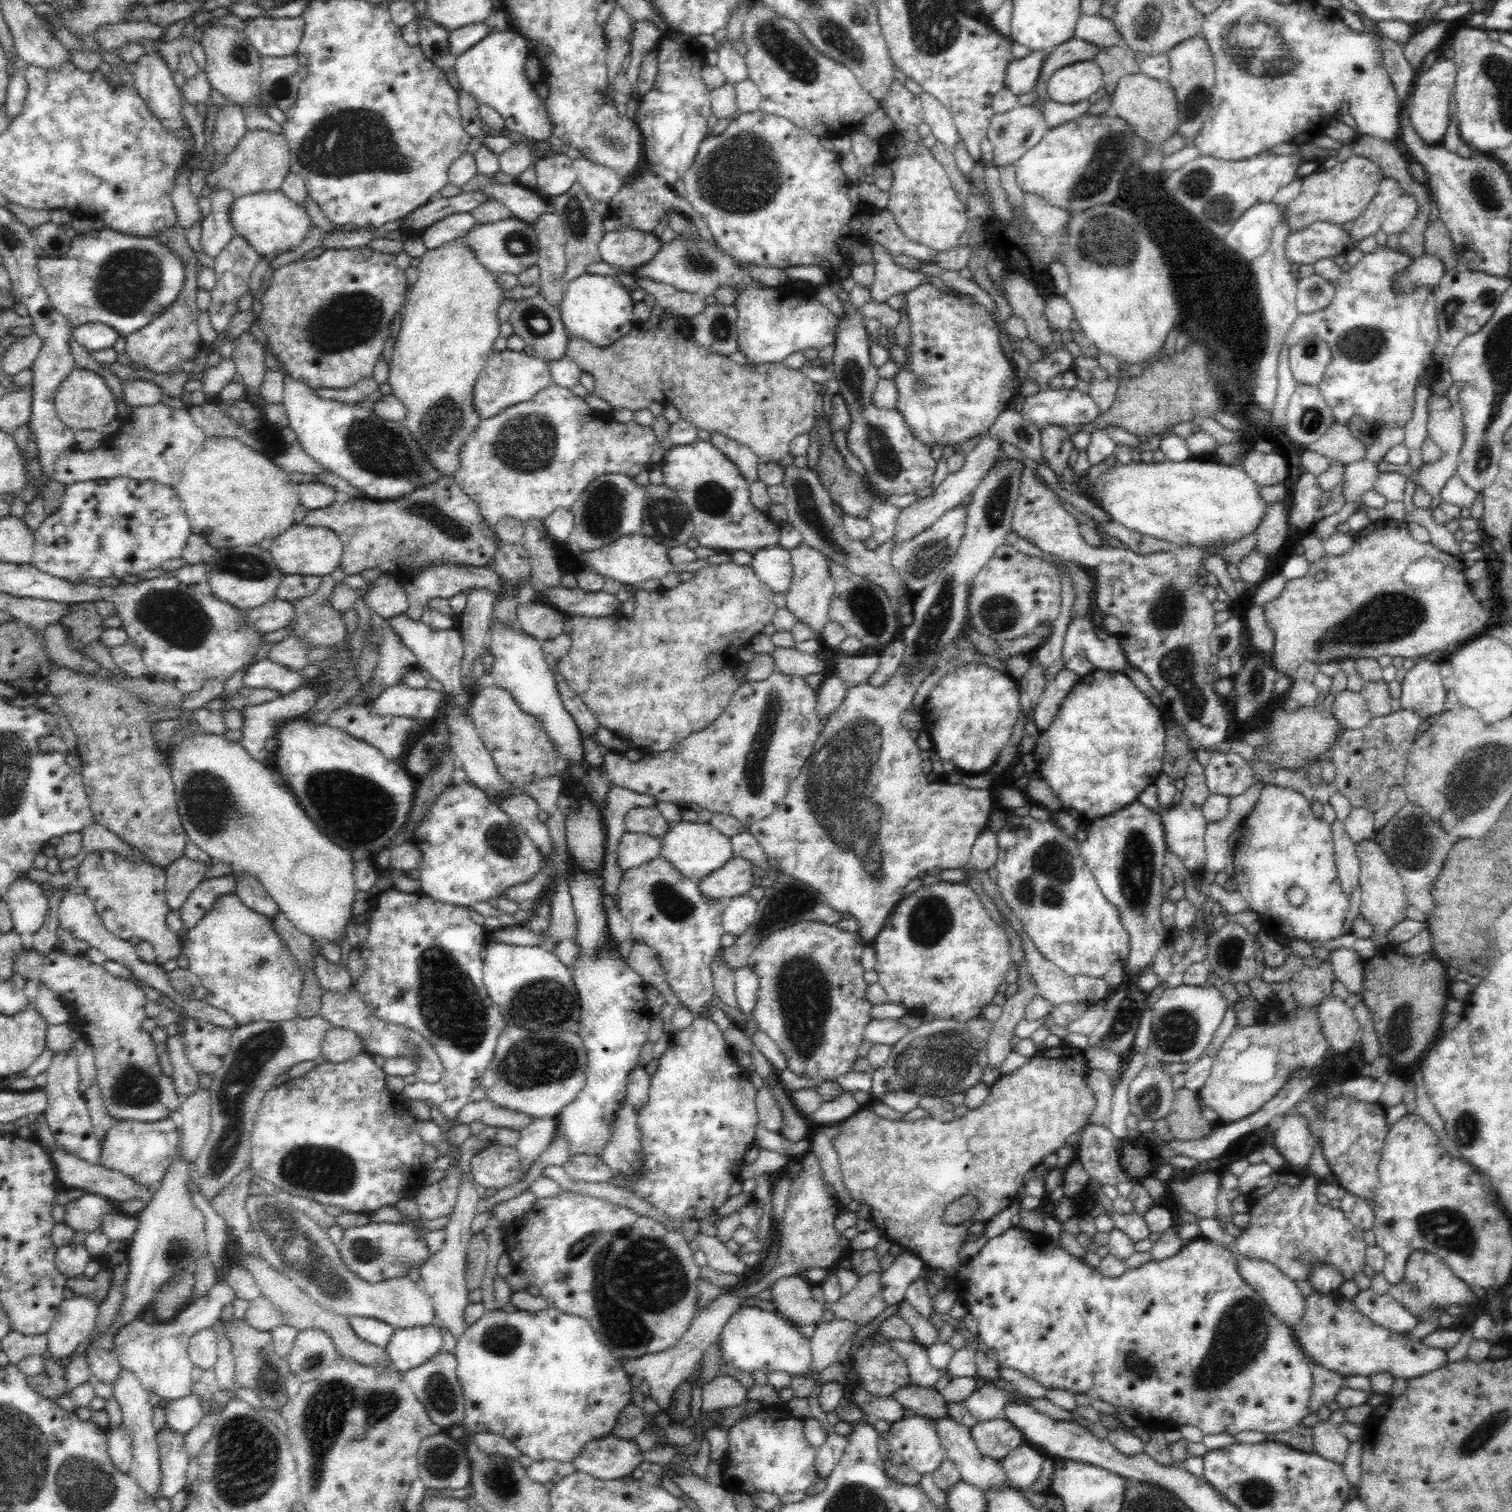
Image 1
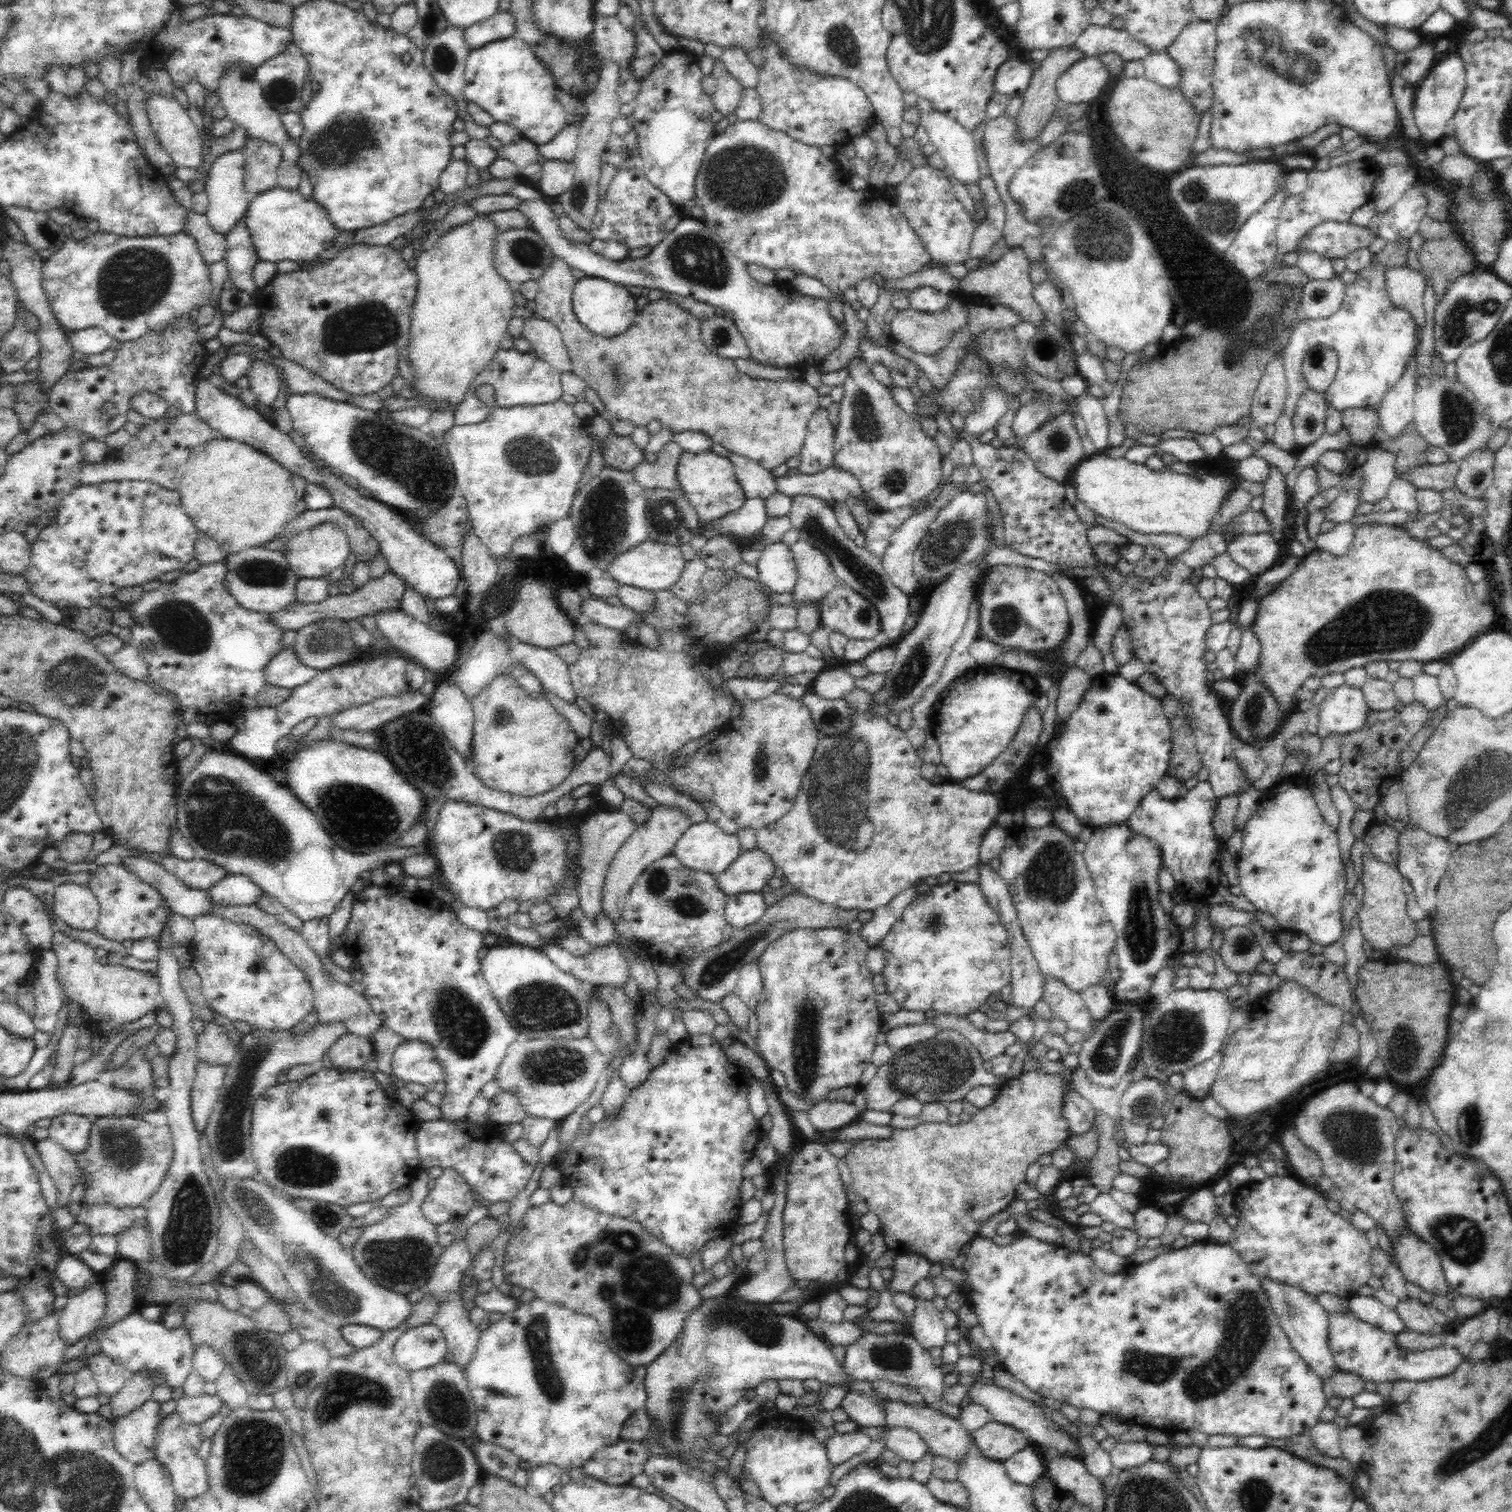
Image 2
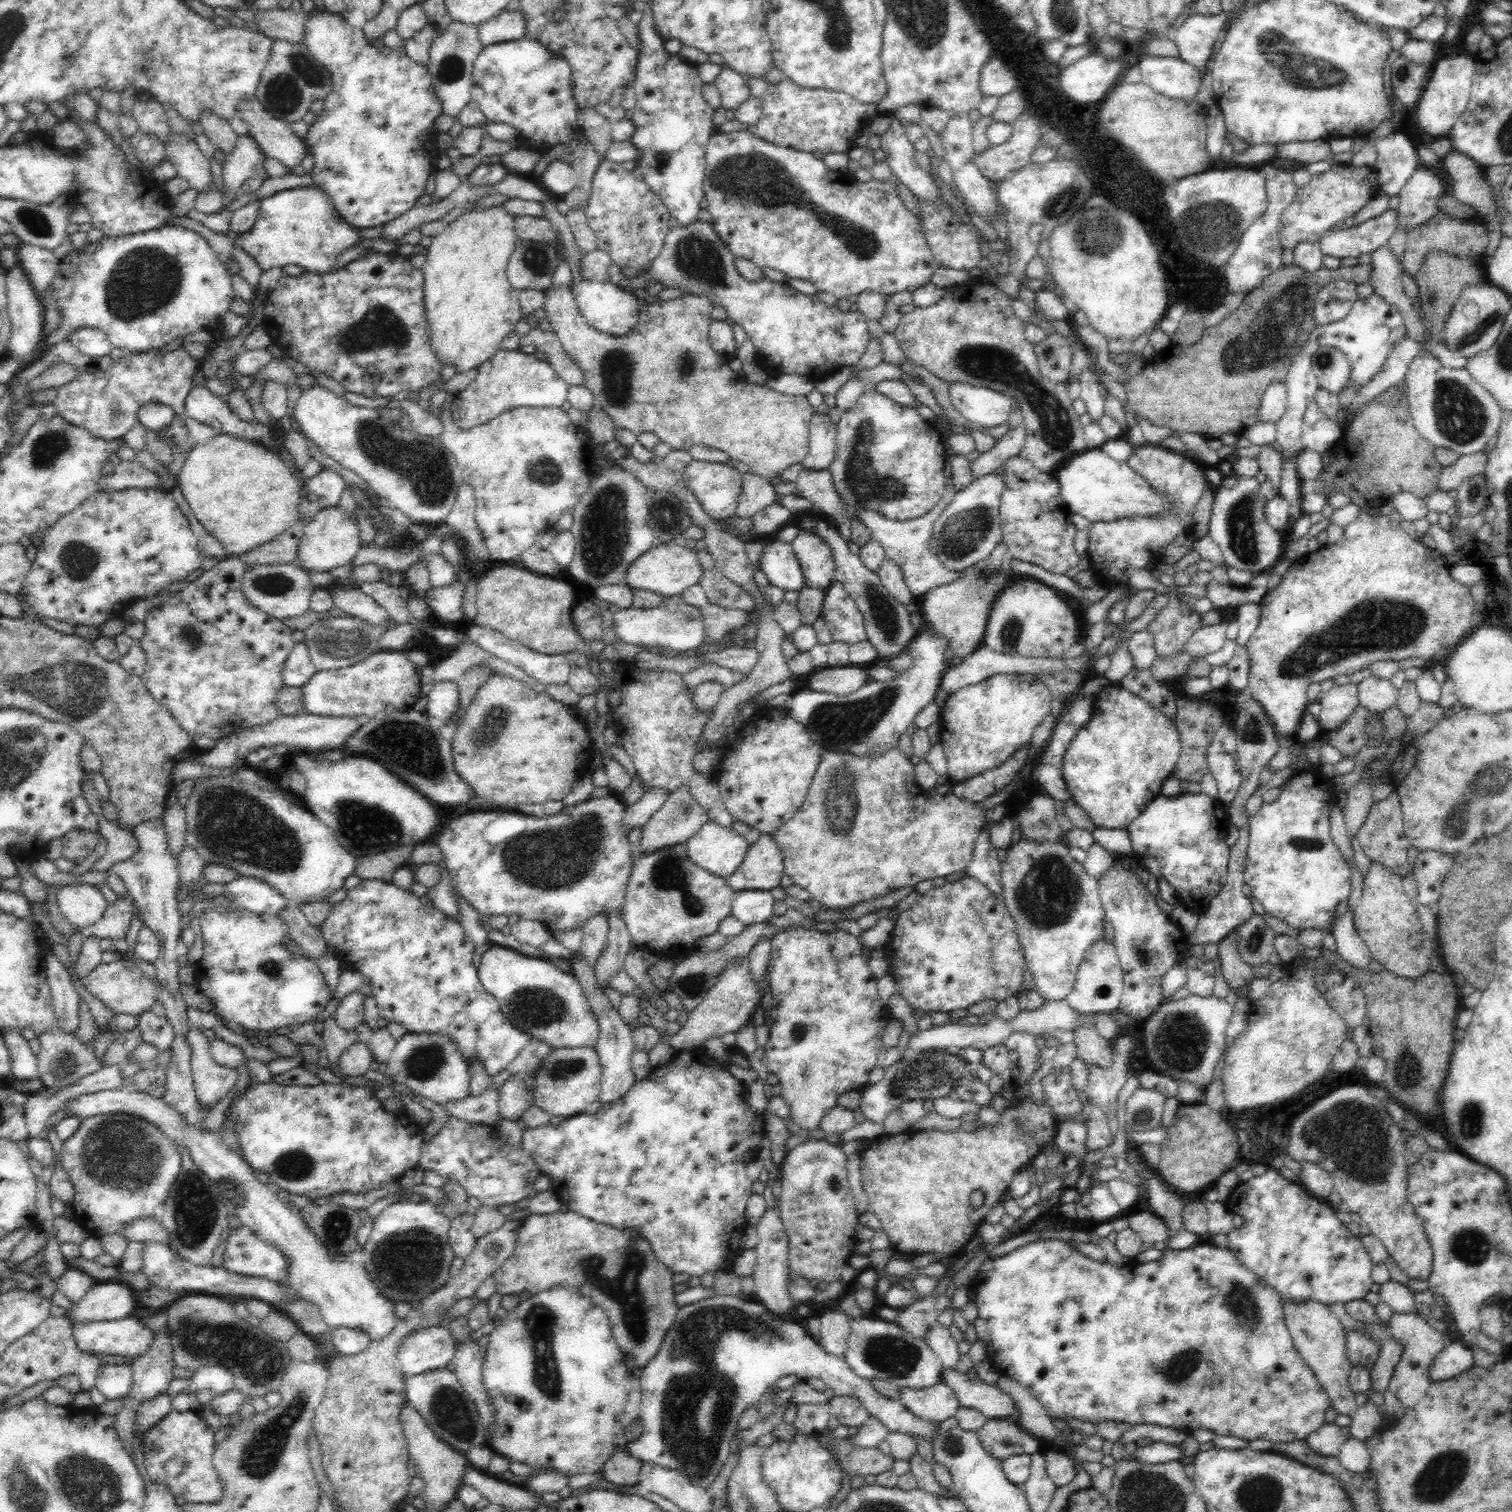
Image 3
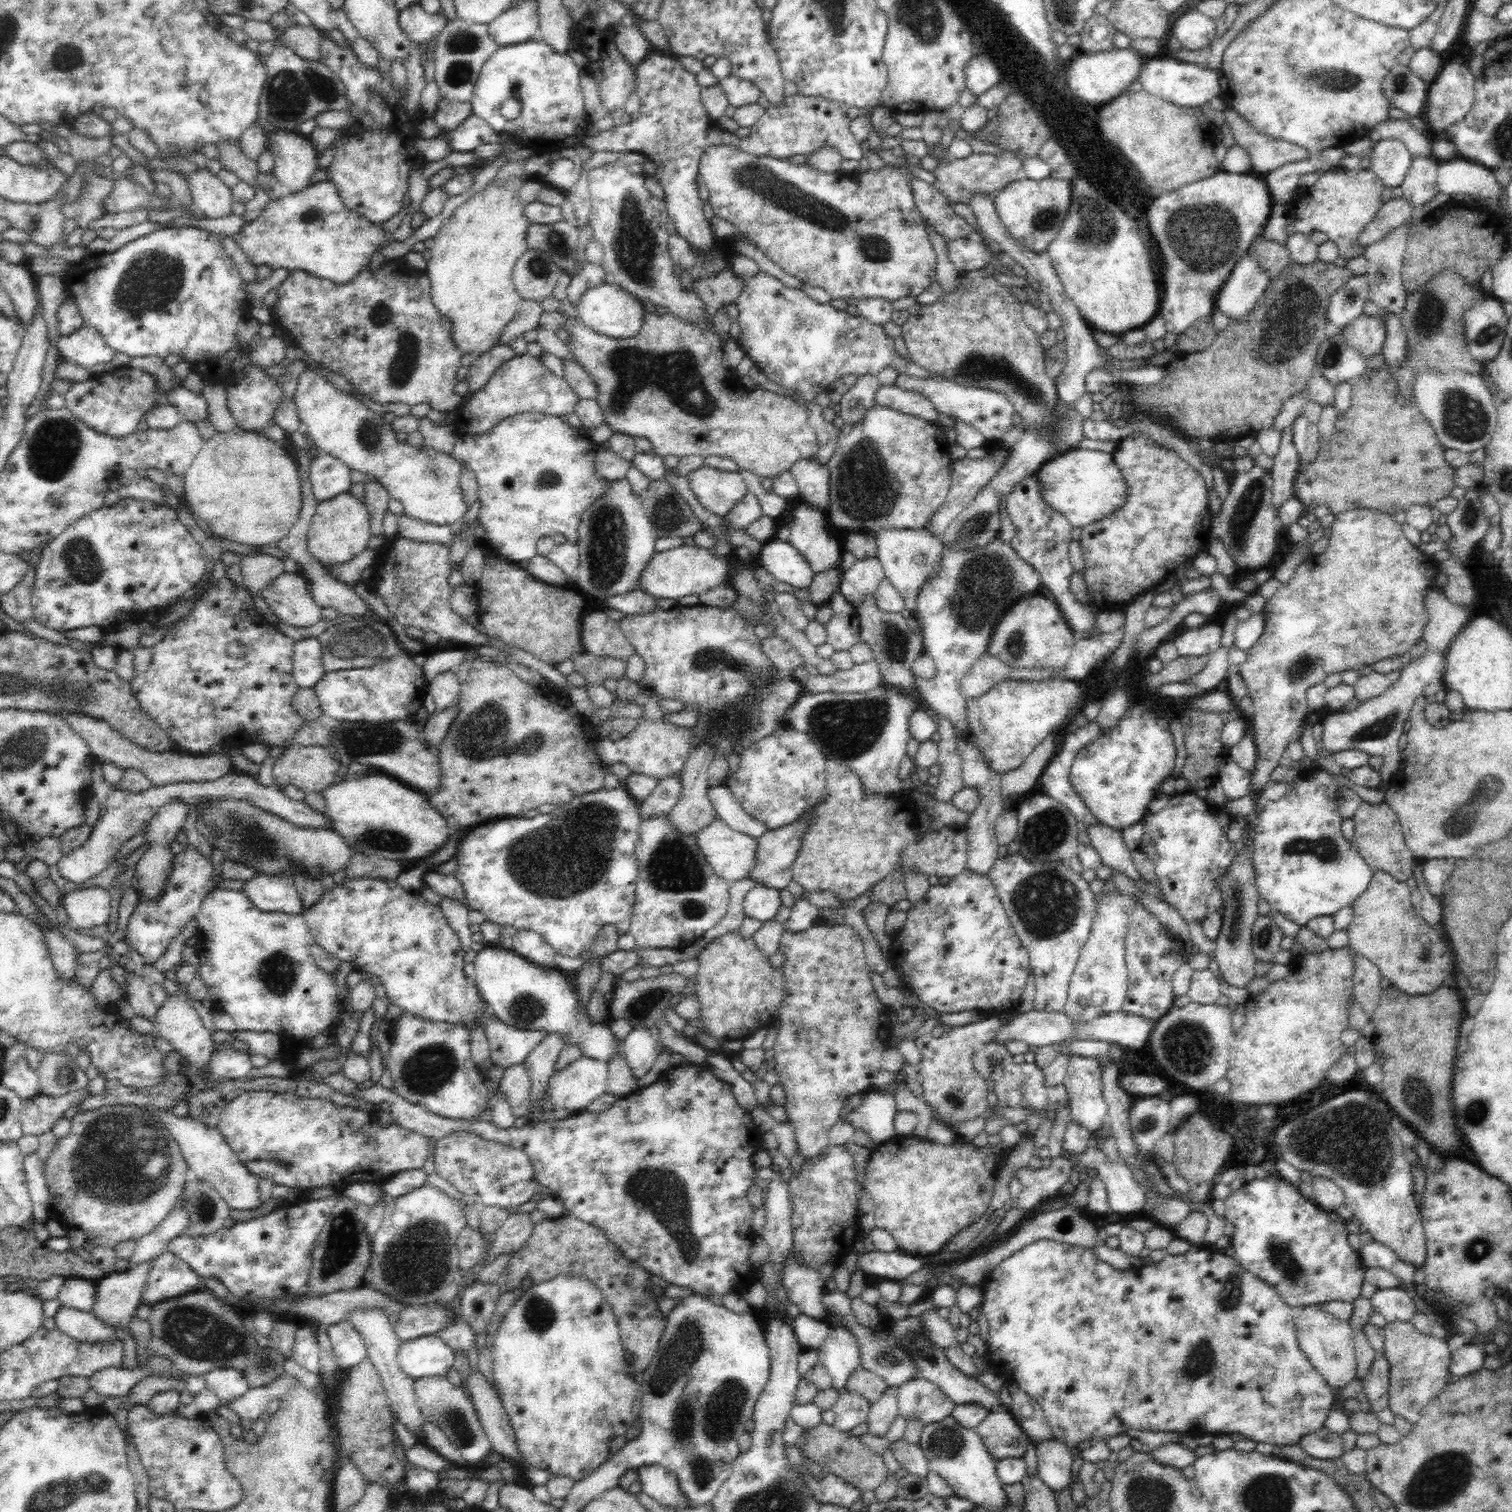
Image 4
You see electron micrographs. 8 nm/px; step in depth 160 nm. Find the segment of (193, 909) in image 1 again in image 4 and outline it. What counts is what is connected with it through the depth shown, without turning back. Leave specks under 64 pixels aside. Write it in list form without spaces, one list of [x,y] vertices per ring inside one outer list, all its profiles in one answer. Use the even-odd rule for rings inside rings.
[[[257,874],[244,881],[243,891],[259,910],[265,912],[303,913],[303,903],[293,877],[288,875]]]

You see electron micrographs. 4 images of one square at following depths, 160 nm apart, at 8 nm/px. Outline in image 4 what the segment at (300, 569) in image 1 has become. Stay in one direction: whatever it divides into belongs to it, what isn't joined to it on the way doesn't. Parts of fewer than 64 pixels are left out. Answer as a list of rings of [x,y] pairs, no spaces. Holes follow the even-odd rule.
[[[350,491],[341,492],[316,505],[312,522],[307,532],[308,552],[325,568],[348,562],[357,554],[367,549],[370,533],[370,512],[364,502],[356,499]]]

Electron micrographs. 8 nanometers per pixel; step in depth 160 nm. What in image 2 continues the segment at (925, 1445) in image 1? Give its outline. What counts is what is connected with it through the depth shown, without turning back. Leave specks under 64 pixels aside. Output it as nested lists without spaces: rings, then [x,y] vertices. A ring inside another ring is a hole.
[[[889,1428],[885,1432],[886,1449],[895,1452],[902,1460],[916,1462],[928,1451],[928,1445],[915,1430],[909,1428]]]

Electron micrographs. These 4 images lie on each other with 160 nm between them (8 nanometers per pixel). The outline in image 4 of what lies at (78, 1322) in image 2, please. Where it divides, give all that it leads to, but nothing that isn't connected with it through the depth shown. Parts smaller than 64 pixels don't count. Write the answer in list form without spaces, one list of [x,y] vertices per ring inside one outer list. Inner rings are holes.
[[[150,1261],[141,1262],[125,1271],[115,1271],[95,1281],[96,1294],[94,1294],[94,1304],[92,1304],[90,1312],[102,1322],[118,1327],[117,1337],[124,1344],[121,1367],[126,1369],[133,1369],[137,1366],[135,1342],[130,1334],[129,1323],[135,1316],[135,1310],[142,1304],[141,1294],[144,1284],[146,1284],[146,1278],[148,1278],[148,1270],[150,1270]]]

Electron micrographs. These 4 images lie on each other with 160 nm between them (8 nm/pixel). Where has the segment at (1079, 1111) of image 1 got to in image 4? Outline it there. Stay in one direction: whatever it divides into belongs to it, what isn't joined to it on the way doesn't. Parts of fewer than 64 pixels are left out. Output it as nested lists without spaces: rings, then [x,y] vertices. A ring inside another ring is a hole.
[[[899,1135],[876,1145],[871,1150],[863,1184],[873,1200],[872,1213],[876,1226],[888,1231],[904,1253],[920,1258],[940,1253],[950,1238],[986,1214],[995,1181],[1002,1168],[1001,1162],[1013,1151],[1012,1148],[1003,1146],[1003,1142],[998,1146],[989,1144],[986,1148],[978,1148],[968,1142],[956,1141],[944,1145],[928,1139]]]

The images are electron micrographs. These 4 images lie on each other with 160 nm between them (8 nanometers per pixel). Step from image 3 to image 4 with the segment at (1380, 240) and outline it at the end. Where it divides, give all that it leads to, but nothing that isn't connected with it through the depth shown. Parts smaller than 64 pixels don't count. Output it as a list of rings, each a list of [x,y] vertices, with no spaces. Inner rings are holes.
[[[1391,198],[1388,202],[1381,204],[1375,220],[1372,220],[1363,232],[1356,234],[1354,241],[1360,247],[1370,246],[1370,244],[1380,240],[1392,230],[1404,226],[1412,217],[1412,211],[1412,203],[1406,198]]]

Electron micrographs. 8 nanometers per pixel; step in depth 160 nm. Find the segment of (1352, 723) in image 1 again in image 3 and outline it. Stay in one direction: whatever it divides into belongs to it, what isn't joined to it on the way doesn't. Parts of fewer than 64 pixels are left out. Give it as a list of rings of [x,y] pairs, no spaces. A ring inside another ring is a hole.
[[[1334,685],[1319,702],[1322,710],[1317,718],[1322,734],[1336,730],[1359,705],[1357,685]]]

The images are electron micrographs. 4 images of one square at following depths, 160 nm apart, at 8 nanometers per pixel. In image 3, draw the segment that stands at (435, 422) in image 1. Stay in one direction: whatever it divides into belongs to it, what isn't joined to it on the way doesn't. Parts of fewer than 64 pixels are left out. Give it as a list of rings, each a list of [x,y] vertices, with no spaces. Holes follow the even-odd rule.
[[[502,206],[480,210],[463,209],[463,214],[450,222],[442,234],[433,236],[421,268],[425,278],[423,302],[430,337],[428,345],[432,347],[442,366],[454,365],[456,372],[466,372],[490,360],[501,349],[500,342],[514,330],[521,318],[518,290],[511,286],[506,274],[506,264],[518,240],[515,234],[515,217]]]

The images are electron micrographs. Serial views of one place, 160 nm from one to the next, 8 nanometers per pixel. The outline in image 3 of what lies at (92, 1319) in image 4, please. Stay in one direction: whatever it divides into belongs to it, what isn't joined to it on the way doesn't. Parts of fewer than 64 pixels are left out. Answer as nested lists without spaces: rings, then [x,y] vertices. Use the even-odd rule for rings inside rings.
[[[136,1314],[120,1320],[72,1323],[71,1328],[82,1352],[120,1355],[130,1360],[143,1355],[155,1335]]]

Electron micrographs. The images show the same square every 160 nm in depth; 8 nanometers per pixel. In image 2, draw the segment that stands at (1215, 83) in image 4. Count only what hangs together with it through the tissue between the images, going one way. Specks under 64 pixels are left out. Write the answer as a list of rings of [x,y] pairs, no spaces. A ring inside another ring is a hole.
[[[1164,50],[1150,53],[1142,58],[1145,77],[1164,88],[1178,88],[1180,84],[1180,67],[1178,63]]]

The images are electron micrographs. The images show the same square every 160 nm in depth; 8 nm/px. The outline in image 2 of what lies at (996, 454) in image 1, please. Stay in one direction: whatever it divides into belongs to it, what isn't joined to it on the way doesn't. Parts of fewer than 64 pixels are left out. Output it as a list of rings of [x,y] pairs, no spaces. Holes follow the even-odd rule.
[[[948,481],[938,497],[930,501],[932,502],[931,507],[927,509],[920,507],[921,511],[912,514],[910,518],[906,518],[891,534],[889,544],[885,548],[884,554],[881,556],[881,561],[883,562],[883,567],[885,568],[888,578],[892,581],[892,584],[897,586],[904,594],[912,595],[915,589],[920,586],[918,579],[914,576],[914,573],[912,573],[912,558],[922,537],[928,532],[930,524],[932,524],[936,515],[941,511],[941,508],[944,508],[944,506],[949,503],[949,500],[952,500],[954,495],[964,490],[966,490],[966,488],[956,488]]]

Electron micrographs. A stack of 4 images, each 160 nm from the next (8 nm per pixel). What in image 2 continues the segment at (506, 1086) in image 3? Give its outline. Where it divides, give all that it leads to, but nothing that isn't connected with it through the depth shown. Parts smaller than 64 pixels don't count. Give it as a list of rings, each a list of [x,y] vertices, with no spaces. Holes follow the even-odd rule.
[[[500,1091],[489,1100],[488,1115],[494,1127],[521,1123],[526,1118],[527,1113],[514,1093]]]

